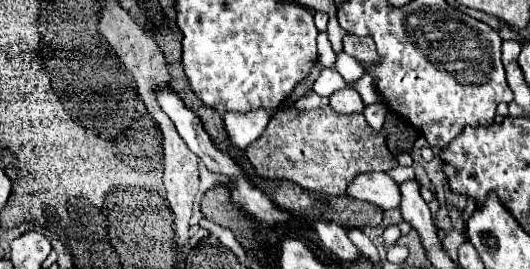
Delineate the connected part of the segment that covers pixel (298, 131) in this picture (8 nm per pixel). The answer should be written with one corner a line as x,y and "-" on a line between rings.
330,106
322,110
294,110
294,108
284,108
280,110
266,126
266,130
260,134
256,142
252,142
246,148
246,156
256,168
256,172
264,180
290,180
296,182
298,186
322,194
332,194
340,196
344,194
346,186
350,180
354,180
358,174
364,172
384,172
396,166
396,160
388,146
384,144
382,134
376,134
368,124
364,114
338,114

